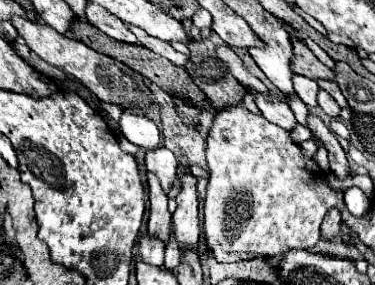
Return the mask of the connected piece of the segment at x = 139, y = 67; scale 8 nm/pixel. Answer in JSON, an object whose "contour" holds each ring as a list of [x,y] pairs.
{"contour":[[[74,19],[70,31],[72,31],[74,39],[86,43],[86,45],[92,47],[94,51],[100,51],[100,53],[104,53],[104,55],[108,55],[108,57],[114,57],[116,61],[122,61],[124,65],[128,65],[130,69],[138,71],[138,73],[140,73],[142,77],[146,77],[148,81],[152,81],[152,83],[156,83],[158,87],[162,87],[168,95],[172,95],[172,97],[176,97],[176,99],[180,99],[180,101],[186,101],[186,103],[190,103],[190,105],[194,105],[194,107],[198,107],[200,111],[204,111],[204,109],[210,105],[208,97],[206,97],[206,95],[200,91],[200,87],[192,81],[192,77],[184,71],[184,67],[176,67],[176,65],[172,65],[170,61],[164,61],[164,57],[156,57],[156,53],[144,49],[142,45],[120,43],[120,41],[116,41],[116,39],[100,33],[100,31],[98,31],[94,25],[90,25],[88,21]]]}

